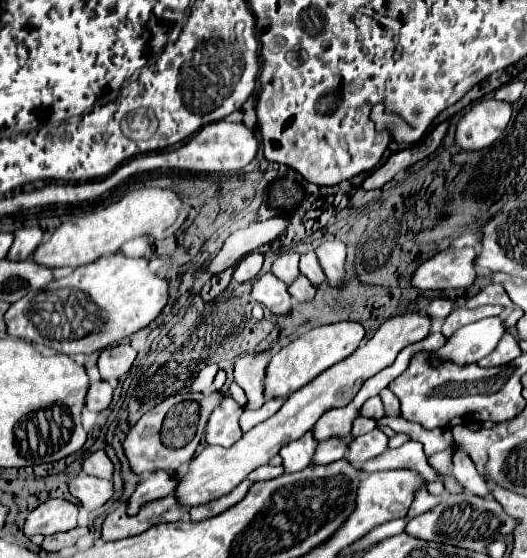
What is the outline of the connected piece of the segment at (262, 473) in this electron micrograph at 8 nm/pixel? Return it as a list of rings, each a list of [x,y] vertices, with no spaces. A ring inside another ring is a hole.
[[[266,464],[266,466],[260,466],[258,470],[252,470],[252,472],[248,474],[248,480],[250,480],[250,482],[258,482],[258,480],[272,480],[272,478],[280,476],[282,472],[284,472],[282,468]]]

